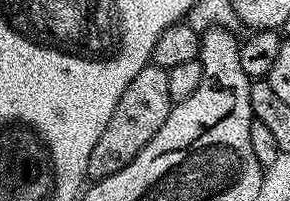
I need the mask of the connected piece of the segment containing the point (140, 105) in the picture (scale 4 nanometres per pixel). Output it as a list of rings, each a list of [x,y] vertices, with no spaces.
[[[153,64],[142,68],[142,72],[126,84],[126,92],[122,92],[122,100],[118,100],[118,108],[114,108],[106,132],[102,132],[98,144],[94,144],[94,152],[90,152],[88,178],[99,180],[126,168],[126,164],[130,164],[130,160],[134,160],[134,156],[138,156],[138,152],[158,136],[158,128],[166,124],[166,116],[170,116],[173,105],[167,69]]]

